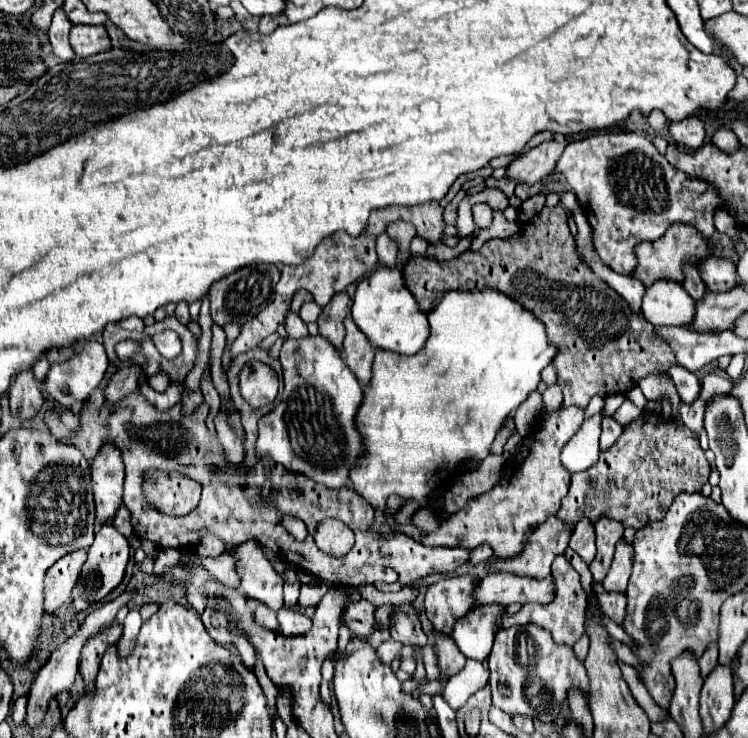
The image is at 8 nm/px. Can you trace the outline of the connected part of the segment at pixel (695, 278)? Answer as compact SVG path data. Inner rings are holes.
M699 263L695 265L685 265L685 281L683 281L683 287L685 291L695 299L695 301L701 301L703 295L707 293L701 277L699 277Z

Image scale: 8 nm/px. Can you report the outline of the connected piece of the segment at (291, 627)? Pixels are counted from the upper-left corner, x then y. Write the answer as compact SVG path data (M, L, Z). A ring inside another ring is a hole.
M281 609L277 613L277 619L279 619L279 629L283 635L287 637L295 637L295 635L303 635L311 629L311 619L299 611L293 611L293 609Z

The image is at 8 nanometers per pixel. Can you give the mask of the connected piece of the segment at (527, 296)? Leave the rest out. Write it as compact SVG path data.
M561 205L555 207L543 207L543 211L537 215L537 225L525 223L513 237L509 239L491 239L487 241L479 251L465 251L463 255L451 259L451 261L435 261L429 257L411 257L403 267L403 277L407 289L415 295L419 301L419 307L427 313L433 311L435 305L443 299L443 295L449 289L481 289L481 287L495 287L503 293L507 293L511 299L519 299L525 309L529 309L539 321L547 327L547 337L551 343L559 347L559 353L555 355L553 365L557 367L559 375L559 387L563 391L563 407L581 407L585 409L589 399L593 395L615 395L615 393L627 393L637 385L639 379L651 375L651 373L665 373L671 365L675 365L675 353L669 347L669 343L655 333L655 327L647 323L639 313L631 309L627 301L613 291L605 281L601 281L589 265L583 263L583 259L575 251L575 241L567 227L567 213Z

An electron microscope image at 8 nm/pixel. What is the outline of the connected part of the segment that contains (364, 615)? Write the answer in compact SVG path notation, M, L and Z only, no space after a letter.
M361 599L359 603L351 603L345 611L345 621L353 635L367 639L373 635L373 629L377 625L375 607L371 603L367 603L365 599Z

